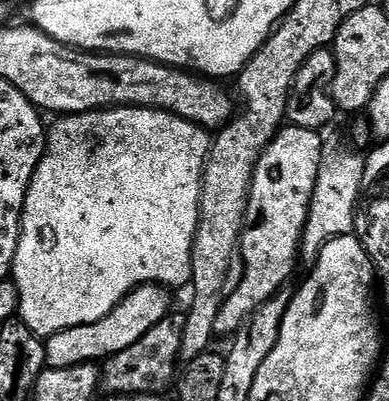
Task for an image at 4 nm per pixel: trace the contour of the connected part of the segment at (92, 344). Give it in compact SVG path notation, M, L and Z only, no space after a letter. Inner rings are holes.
M140 285L133 289L112 312L104 315L104 319L56 331L56 335L45 338L47 366L59 369L102 363L107 357L132 347L132 343L144 339L144 335L152 331L152 327L156 327L156 323L160 323L163 317L167 316L168 309L162 306L162 293L164 289L161 285Z

